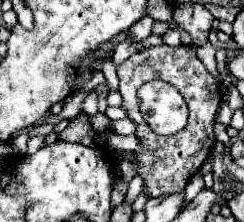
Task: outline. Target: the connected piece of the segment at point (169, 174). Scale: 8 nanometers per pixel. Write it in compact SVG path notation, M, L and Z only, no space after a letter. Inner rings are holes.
M152 46L146 48L118 66L118 92L122 96L122 108L128 112L128 118L136 124L136 138L142 144L142 150L136 152L136 162L140 166L138 174L144 180L144 192L148 198L180 194L190 178L200 170L200 166L208 160L216 138L214 138L214 120L216 112L222 104L222 92L218 80L204 68L204 64L194 56L194 52L186 46L170 48L170 46ZM150 80L166 80L184 96L190 116L184 130L174 136L156 136L142 120L140 112L136 112L136 88Z

